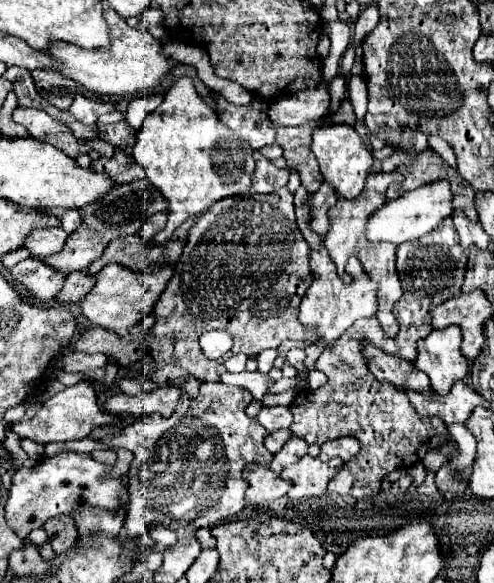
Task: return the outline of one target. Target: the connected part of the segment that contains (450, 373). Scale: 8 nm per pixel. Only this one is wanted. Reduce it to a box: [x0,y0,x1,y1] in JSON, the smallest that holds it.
[413,325,469,397]

